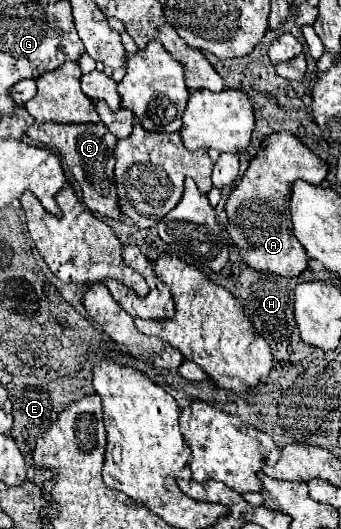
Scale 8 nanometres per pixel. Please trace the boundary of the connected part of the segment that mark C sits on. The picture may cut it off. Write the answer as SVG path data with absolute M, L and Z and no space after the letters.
M37 121L27 129L27 135L35 143L43 143L45 147L51 147L69 167L77 183L81 185L83 193L83 203L87 209L97 211L105 217L119 219L121 211L117 207L117 189L115 189L115 179L113 179L113 167L115 159L113 149L117 143L117 137L105 129L105 125L93 123L93 125L37 125Z

